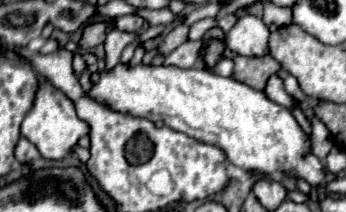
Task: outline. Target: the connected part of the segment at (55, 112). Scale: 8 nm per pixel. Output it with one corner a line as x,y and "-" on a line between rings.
38,78
38,90
34,96
34,106
26,114
26,118
20,126
20,134
24,138
28,138
38,148
42,158
60,160
66,154
70,154
70,148
78,142
80,136
88,134
88,124
76,116
74,104
72,104
72,100
68,100
64,96
64,92
54,88
46,78

